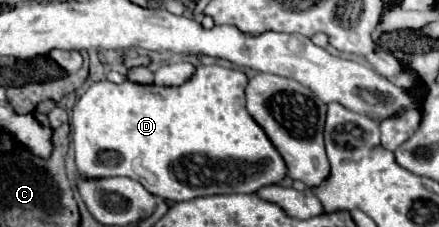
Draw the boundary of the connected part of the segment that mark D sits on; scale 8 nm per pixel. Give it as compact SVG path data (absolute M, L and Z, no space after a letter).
M201 65L197 67L197 73L179 87L137 85L131 81L121 85L109 81L93 83L75 103L71 115L79 173L83 177L131 177L155 197L171 203L219 193L251 195L261 187L281 183L287 177L287 165L267 133L245 109L247 81L249 79L243 71L221 65Z

